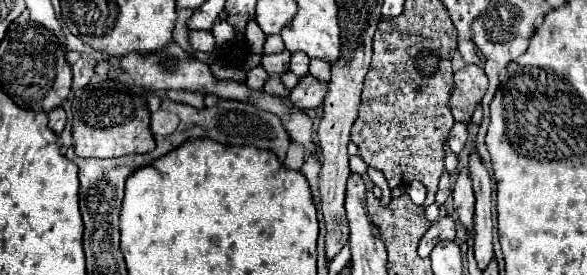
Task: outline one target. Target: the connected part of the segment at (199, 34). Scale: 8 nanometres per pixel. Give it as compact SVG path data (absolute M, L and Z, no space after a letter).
M193 30L189 34L189 42L193 48L201 52L213 52L215 50L215 36L209 30Z

